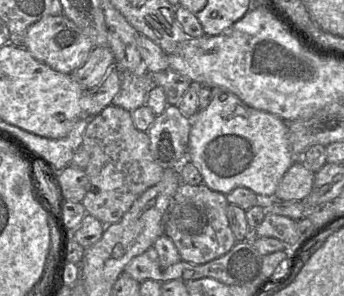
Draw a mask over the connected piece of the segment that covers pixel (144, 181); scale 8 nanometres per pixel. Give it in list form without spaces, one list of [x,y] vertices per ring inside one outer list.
[[[109,105],[96,115],[85,130],[82,145],[90,154],[85,169],[90,189],[82,204],[104,225],[119,222],[133,203],[163,177],[164,169],[151,154],[148,133],[134,126],[132,114],[124,108]]]

